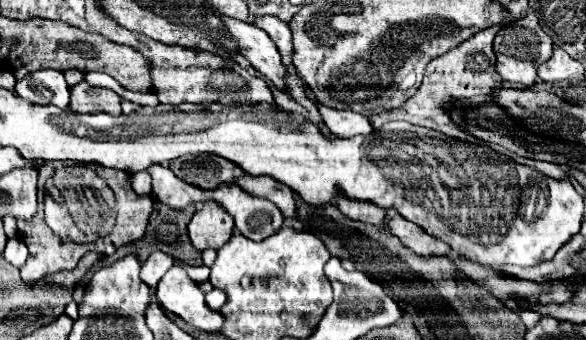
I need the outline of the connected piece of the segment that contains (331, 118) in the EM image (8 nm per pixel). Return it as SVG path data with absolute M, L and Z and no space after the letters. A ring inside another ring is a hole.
M305 86L305 96L315 102L315 106L319 108L321 120L325 122L325 126L331 132L335 132L335 134L339 134L343 138L351 138L351 136L357 136L357 134L371 134L373 132L373 126L369 124L369 120L363 114L357 114L357 112L351 112L351 110L335 110L335 108L323 106L321 102L317 102L317 98L313 96L311 88L307 88L307 86Z

